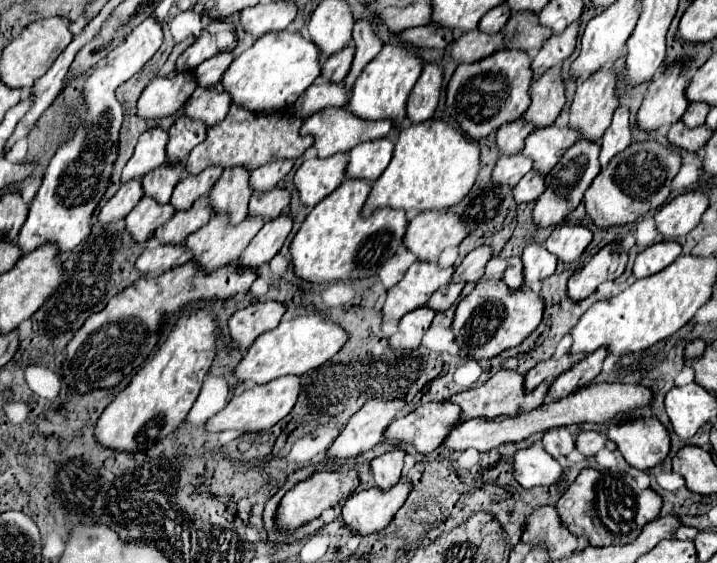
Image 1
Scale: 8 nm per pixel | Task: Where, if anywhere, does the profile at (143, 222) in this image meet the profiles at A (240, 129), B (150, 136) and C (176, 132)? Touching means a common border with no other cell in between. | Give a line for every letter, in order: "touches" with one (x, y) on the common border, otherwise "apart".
A: apart
B: apart
C: apart

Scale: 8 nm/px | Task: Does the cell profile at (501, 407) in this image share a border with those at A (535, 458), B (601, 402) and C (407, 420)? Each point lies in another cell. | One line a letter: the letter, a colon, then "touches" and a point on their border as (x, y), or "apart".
A: apart
B: touches (503, 414)
C: touches (458, 406)

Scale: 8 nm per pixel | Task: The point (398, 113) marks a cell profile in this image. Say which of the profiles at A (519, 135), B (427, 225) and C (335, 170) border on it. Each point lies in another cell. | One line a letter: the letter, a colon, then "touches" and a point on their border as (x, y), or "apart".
A: apart
B: apart
C: apart

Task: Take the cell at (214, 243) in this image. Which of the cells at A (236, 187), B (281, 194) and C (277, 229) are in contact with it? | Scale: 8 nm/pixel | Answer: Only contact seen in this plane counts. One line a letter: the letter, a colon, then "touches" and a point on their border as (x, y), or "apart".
A: touches (230, 219)
B: touches (258, 216)
C: touches (250, 242)

